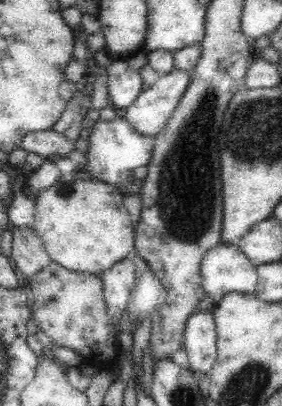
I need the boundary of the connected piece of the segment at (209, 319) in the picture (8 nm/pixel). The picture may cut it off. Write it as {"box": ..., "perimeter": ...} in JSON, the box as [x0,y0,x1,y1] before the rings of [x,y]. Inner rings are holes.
{"box":[182,309,217,375],"perimeter":[[[196,309],[186,320],[182,348],[188,357],[189,370],[207,375],[217,360],[216,325],[211,310]]]}

